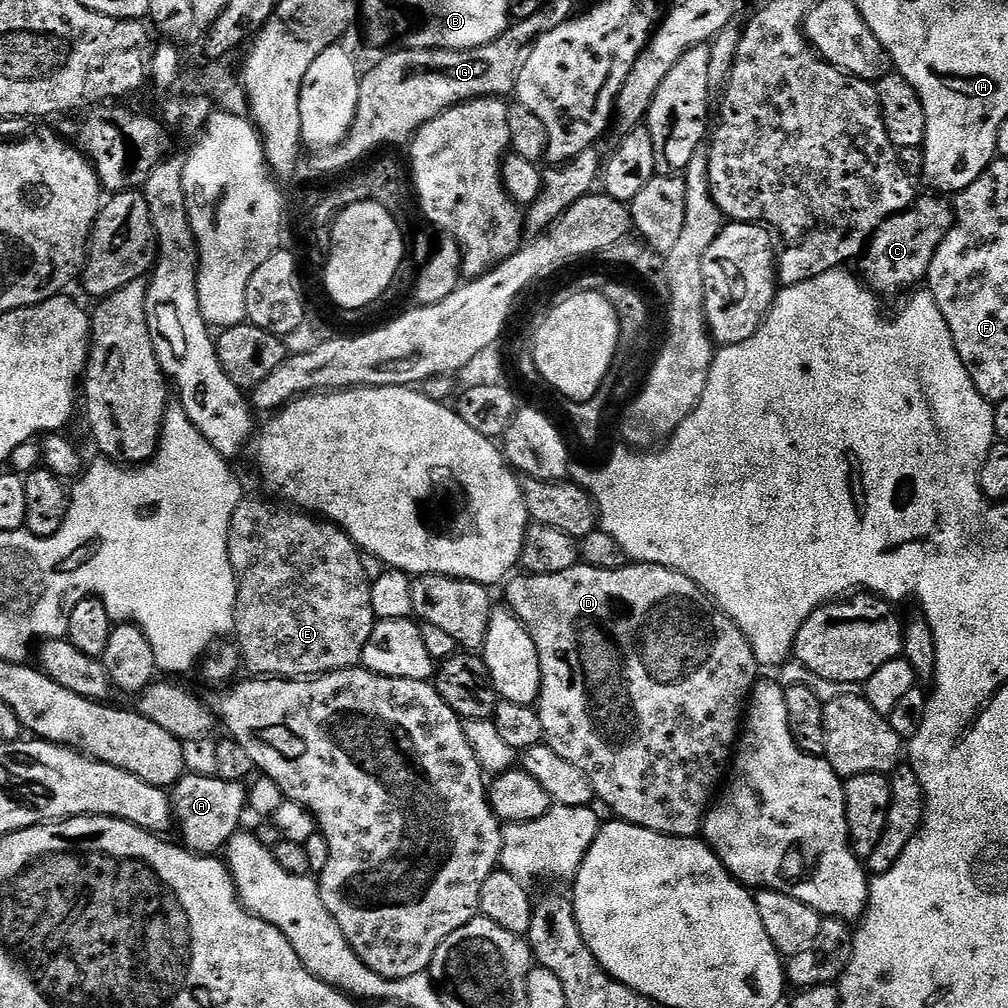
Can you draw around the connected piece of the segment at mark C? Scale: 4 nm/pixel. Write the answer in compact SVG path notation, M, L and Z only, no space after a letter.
M921 195L906 211L894 214L889 220L882 222L882 226L878 226L878 230L868 241L859 261L859 271L864 282L884 298L896 296L907 288L915 289L915 284L927 277L938 246L947 240L948 231L953 227L953 205L936 196Z

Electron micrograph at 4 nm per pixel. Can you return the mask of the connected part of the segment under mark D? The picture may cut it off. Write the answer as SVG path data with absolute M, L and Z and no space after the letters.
M581 562L558 574L519 575L513 575L507 581L509 584L504 596L508 599L505 600L507 607L524 623L524 628L534 638L534 646L538 650L538 711L548 747L554 750L554 754L566 758L566 762L574 762L578 770L585 772L592 779L592 790L598 800L627 824L637 824L661 832L663 836L699 837L704 826L704 817L708 815L709 807L729 771L742 731L742 721L746 716L746 705L758 683L756 655L750 642L744 637L744 632L723 610L716 607L712 597L707 596L689 576L661 564L629 562L623 568L606 570Z

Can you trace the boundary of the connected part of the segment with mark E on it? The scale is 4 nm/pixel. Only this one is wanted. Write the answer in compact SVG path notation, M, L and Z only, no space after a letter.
M241 499L230 522L228 553L236 575L234 637L243 667L249 668L256 678L285 680L355 668L363 661L364 647L378 623L372 605L372 581L364 569L362 549L331 520L275 503Z

